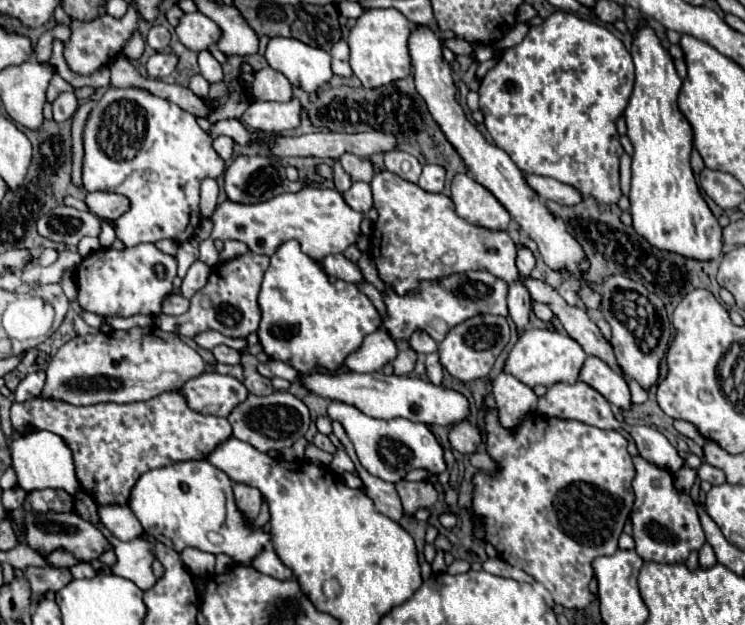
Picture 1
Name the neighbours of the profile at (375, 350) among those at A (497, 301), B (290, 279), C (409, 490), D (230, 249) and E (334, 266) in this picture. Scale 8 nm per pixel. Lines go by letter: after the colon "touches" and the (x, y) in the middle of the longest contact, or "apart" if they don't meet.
A: touches (388, 334)
B: touches (359, 346)
C: apart
D: apart
E: apart

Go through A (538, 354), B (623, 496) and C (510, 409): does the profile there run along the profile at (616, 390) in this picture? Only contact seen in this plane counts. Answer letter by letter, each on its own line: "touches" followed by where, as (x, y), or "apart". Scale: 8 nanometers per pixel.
A: touches (581, 368)
B: apart
C: apart

